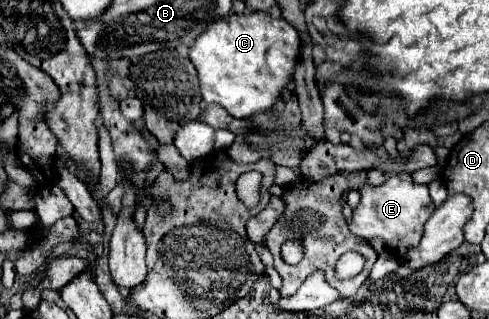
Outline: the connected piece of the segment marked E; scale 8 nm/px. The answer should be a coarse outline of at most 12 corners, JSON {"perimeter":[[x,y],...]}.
{"perimeter":[[408,172],[364,184],[348,228],[392,256],[420,242],[436,208]]}

